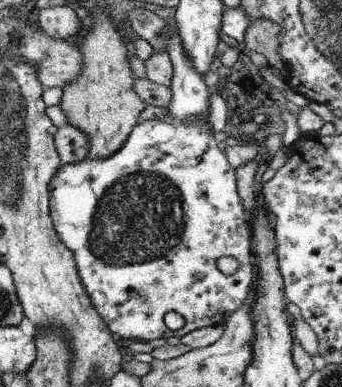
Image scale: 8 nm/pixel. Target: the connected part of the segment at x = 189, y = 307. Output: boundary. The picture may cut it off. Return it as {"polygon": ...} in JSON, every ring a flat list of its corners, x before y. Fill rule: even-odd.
{"polygon":[[174,19,169,20,170,24,170,35,169,38,165,41,165,52,168,54,172,69,173,69,173,76,169,85,169,88,171,89,171,102,166,107,167,113,158,119,153,120,144,120,144,121,138,121,138,123,131,129,131,132,128,134,128,137,126,138,126,141,123,143,123,146,116,151,116,153,113,153,110,157,107,157,106,159,88,159,84,158,82,161,73,163,73,164,60,164,55,171,55,174,50,178,49,183,49,210,50,210,50,219,52,222,52,225,54,226,54,229,56,230,58,239,72,252,75,266,79,275,79,278,81,279,81,284,83,285,83,288,86,290,86,293,88,294,91,306,94,307,94,309,98,312,98,315,100,316,100,319,108,326,108,329,111,331,111,333,116,333,118,337,122,337,122,339,136,339,136,341,150,341,151,339,168,339,168,337,182,337,182,335,186,335,186,333,190,333,190,331,194,331,194,329,198,329,200,327,206,327,207,325,222,325,226,318,231,314,234,313,236,310,238,310,241,305,243,304,243,301,246,299,246,296,248,295,249,288,251,287,252,283,252,261,250,259,250,251,249,251,249,241,250,241,250,229,249,229,249,223,248,219,245,215,245,211,241,202,241,199,238,197,237,194,237,187,236,182,237,179,235,178,235,171,232,167,226,162,226,158,224,157,224,152,220,151,218,147,216,146,217,143,215,143,214,139,212,138,212,133,214,132,211,129,211,125,209,124,209,121,206,120,206,117,208,116,209,106,208,106,208,87,204,84,203,77,201,76,201,73,198,73,198,70,194,67,193,61,188,57,188,54,184,51,183,45,181,44,181,37,179,36,179,33,177,31,177,27,175,25],[218,257,234,257,236,261,238,262,238,267,236,271,232,275,224,275,222,274,217,268,216,268,216,259],[168,311,174,311,174,313,178,313,180,317,184,320,184,324,182,328,176,331,168,330,166,326,164,326,164,322,162,318]]}

